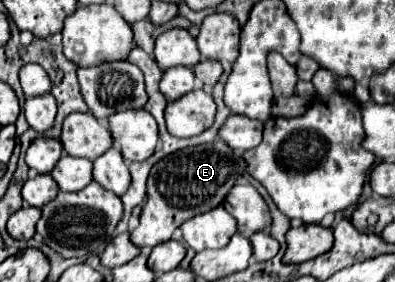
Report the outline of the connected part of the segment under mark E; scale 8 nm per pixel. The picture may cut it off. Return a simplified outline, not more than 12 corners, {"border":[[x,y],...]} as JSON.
{"border":[[220,138],[162,158],[130,232],[138,248],[170,240],[220,206],[242,152]]}

